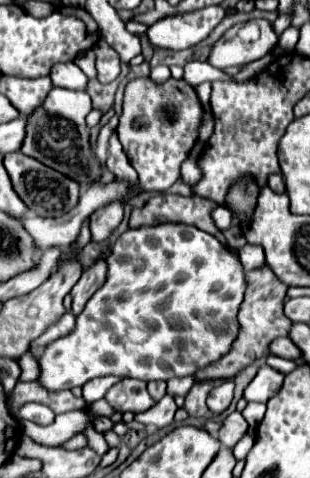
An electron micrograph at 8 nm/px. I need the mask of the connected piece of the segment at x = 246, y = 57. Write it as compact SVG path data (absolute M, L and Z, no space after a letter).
M259 20L261 36L255 42L241 42L237 36L239 24L231 26L211 48L207 62L219 70L225 70L229 66L241 66L249 64L253 60L263 58L277 46L277 34L273 32L271 24L267 20Z

